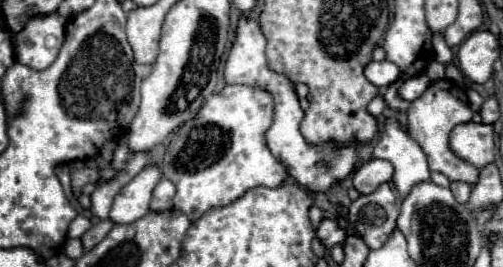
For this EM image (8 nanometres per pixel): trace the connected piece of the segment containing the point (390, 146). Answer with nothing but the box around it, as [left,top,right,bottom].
[373,120,431,202]

